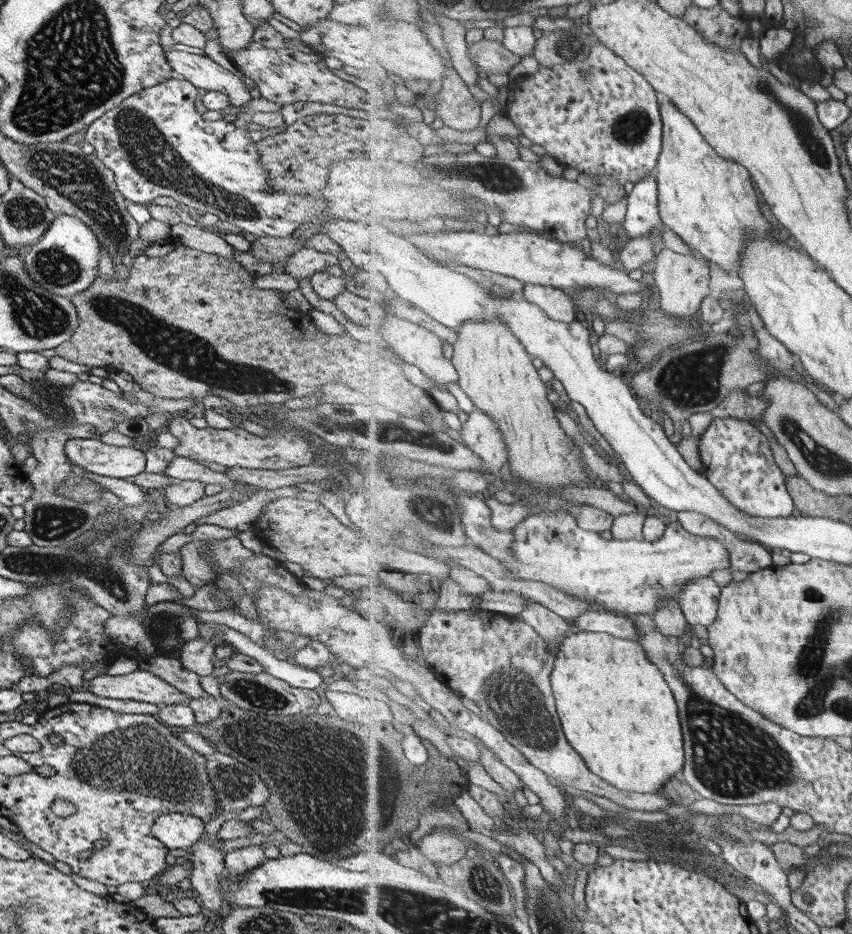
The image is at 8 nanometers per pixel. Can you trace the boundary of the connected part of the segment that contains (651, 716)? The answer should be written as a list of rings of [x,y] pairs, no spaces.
[[[580,631],[570,634],[561,642],[551,680],[552,688],[555,690],[556,709],[558,710],[558,716],[562,720],[563,732],[566,734],[568,742],[575,747],[575,750],[579,751],[579,754],[581,754],[593,774],[597,774],[599,778],[603,778],[604,781],[610,782],[614,787],[621,790],[645,794],[659,792],[669,779],[683,774],[687,758],[678,702],[675,700],[673,690],[671,690],[670,684],[666,681],[663,671],[654,662],[651,662],[646,648],[639,641],[619,638],[614,634],[591,631]]]

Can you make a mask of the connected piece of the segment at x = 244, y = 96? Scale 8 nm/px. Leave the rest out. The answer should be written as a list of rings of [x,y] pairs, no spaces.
[[[165,48],[164,57],[175,76],[190,82],[196,88],[227,95],[232,107],[241,106],[251,98],[243,82],[205,54],[196,55]]]

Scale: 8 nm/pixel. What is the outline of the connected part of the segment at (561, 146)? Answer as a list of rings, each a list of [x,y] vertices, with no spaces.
[[[596,42],[590,51],[590,55],[583,61],[563,63],[561,65],[554,65],[553,67],[540,66],[538,71],[533,75],[519,78],[517,82],[512,80],[509,83],[509,88],[514,93],[514,99],[507,110],[507,114],[512,118],[512,122],[535,144],[543,146],[546,152],[561,166],[574,167],[581,174],[585,175],[606,175],[608,176],[608,180],[615,180],[622,185],[632,182],[634,186],[645,177],[651,175],[651,172],[656,172],[663,148],[664,122],[660,110],[662,95],[655,90],[655,87],[638,70],[635,70],[635,67],[629,66],[624,58],[615,54],[608,46]]]

